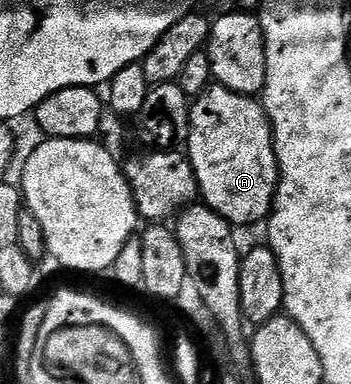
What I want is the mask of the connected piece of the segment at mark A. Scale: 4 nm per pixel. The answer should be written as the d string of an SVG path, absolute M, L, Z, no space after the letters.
M212 84L190 103L191 107L191 124L187 128L187 136L185 139L185 153L191 162L191 167L195 173L195 179L199 185L199 198L202 205L208 206L213 212L217 212L217 216L221 216L227 222L231 223L232 227L249 226L254 227L255 222L262 223L264 219L271 213L271 204L275 201L275 187L279 184L279 166L275 163L275 148L271 141L271 123L267 120L267 113L263 111L262 105L254 97L238 94L229 88Z

